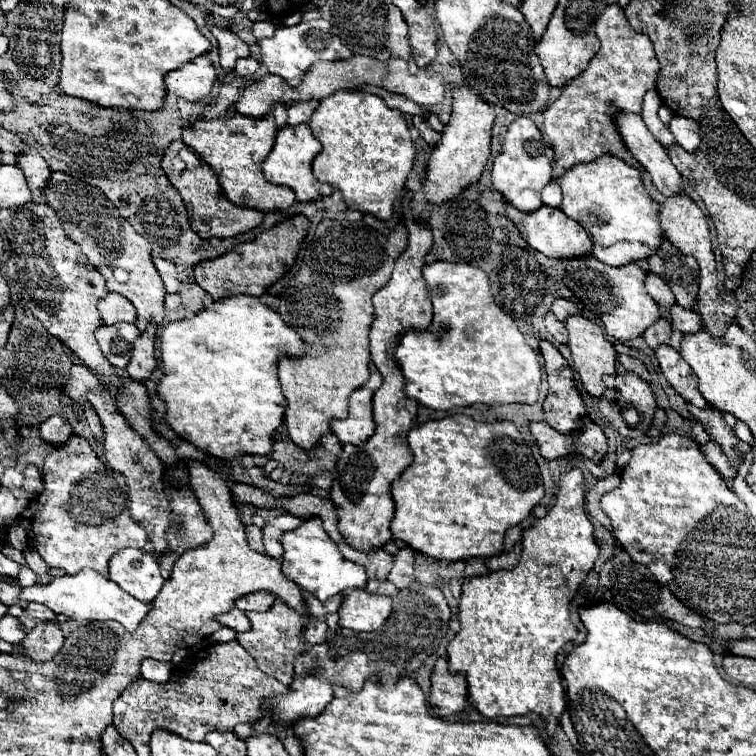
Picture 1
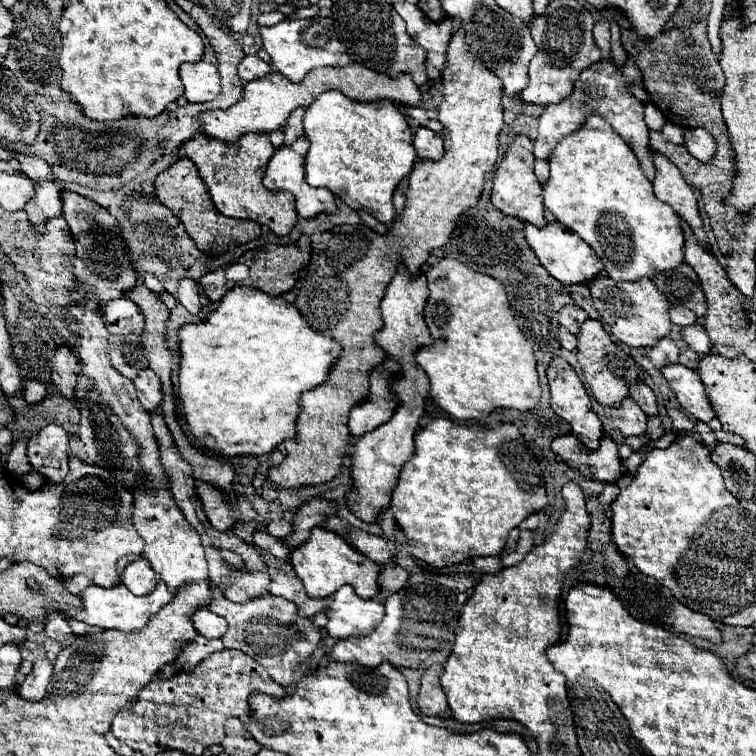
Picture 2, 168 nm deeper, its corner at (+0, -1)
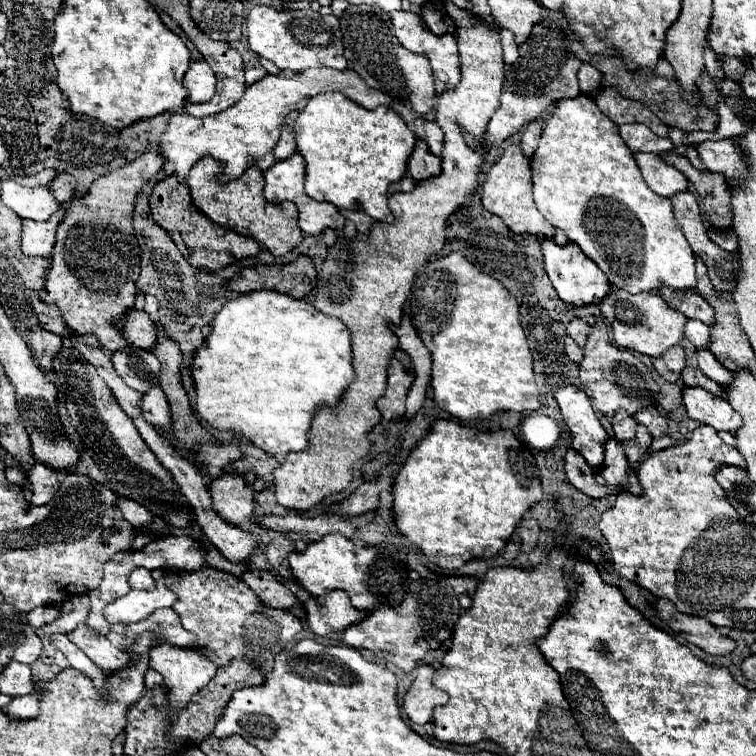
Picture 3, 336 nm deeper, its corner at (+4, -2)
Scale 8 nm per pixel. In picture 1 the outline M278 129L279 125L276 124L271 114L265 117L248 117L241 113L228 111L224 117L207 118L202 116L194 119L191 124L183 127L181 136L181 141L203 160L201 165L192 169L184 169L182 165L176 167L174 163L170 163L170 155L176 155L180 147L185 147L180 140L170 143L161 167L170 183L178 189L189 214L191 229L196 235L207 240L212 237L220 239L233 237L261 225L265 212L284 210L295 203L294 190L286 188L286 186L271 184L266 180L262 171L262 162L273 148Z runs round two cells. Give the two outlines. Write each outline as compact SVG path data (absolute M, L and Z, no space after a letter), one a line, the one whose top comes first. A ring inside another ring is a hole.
M228 111L224 117L202 116L194 119L191 124L183 127L181 141L210 165L228 200L241 207L270 212L287 209L295 203L294 190L271 184L262 171L262 162L273 148L278 129L279 125L271 114L248 117Z
M180 140L170 143L170 146L166 149L166 155L163 157L161 167L170 183L178 189L189 214L191 229L196 235L207 240L212 239L212 237L225 239L248 232L248 230L261 225L265 212L259 211L259 209L241 207L228 200L220 186L216 173L208 163L202 162L197 168L192 169L184 169L182 165L176 167L174 163L170 163L170 155L176 155L180 147L185 147L180 143Z

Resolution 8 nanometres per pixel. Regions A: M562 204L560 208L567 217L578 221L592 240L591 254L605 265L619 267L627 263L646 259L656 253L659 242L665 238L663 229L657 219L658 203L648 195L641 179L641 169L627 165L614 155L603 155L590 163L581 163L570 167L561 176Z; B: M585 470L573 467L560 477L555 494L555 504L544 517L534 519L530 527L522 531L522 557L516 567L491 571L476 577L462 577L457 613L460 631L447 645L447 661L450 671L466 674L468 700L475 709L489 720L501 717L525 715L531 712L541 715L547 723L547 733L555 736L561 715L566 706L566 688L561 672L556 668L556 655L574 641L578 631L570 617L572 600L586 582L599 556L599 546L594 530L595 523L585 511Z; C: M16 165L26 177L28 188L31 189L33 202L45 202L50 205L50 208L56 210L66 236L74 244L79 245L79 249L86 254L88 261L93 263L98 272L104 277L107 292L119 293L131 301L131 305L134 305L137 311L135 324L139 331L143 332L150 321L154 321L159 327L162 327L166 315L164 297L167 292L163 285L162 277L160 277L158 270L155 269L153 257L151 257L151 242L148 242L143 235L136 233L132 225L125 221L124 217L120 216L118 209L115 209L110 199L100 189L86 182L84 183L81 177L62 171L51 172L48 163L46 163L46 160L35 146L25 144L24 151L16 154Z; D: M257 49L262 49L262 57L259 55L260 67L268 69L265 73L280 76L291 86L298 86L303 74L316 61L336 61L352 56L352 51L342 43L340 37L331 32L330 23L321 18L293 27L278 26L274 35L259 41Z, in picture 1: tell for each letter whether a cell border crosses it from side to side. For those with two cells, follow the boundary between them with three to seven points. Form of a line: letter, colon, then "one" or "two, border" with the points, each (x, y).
A: one
B: one
C: two, border (51, 172), (40, 191), (44, 201)
D: one

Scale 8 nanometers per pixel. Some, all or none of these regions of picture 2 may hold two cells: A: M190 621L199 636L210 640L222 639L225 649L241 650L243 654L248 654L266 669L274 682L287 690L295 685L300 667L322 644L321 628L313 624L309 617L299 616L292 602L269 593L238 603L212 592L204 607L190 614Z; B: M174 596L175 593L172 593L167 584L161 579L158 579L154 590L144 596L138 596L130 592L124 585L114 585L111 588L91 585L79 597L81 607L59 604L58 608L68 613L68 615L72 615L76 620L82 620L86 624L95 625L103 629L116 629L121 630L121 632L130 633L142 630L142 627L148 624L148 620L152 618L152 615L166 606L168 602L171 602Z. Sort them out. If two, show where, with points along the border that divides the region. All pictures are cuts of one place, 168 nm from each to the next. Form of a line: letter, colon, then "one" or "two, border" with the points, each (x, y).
A: two, border (203, 607), (225, 619), (226, 629), (221, 635), (222, 638)
B: one

